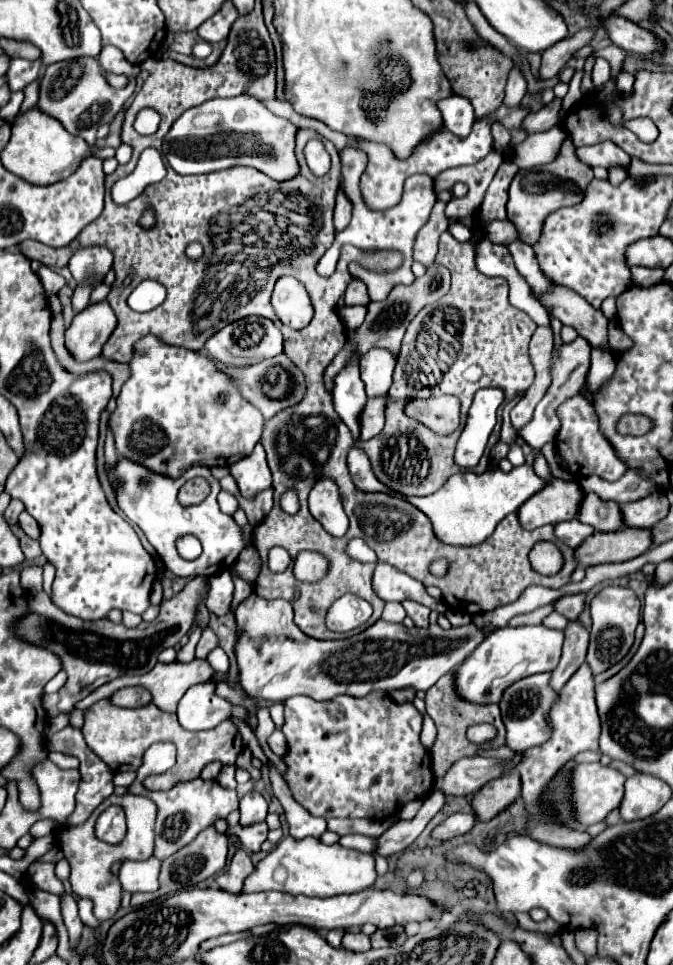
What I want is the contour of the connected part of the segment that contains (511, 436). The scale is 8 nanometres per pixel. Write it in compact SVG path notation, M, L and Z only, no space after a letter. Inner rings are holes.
M519 393L512 399L512 401L509 401L508 403L505 404L504 409L503 409L503 424L502 424L502 429L500 433L500 439L503 440L504 442L508 443L509 445L512 445L516 442L517 439L517 432L511 425L510 421L510 410L524 397L524 393Z

